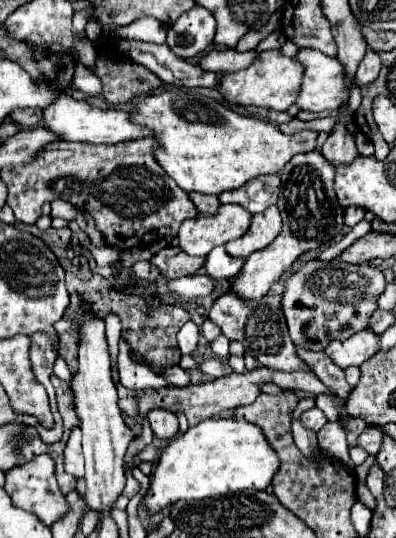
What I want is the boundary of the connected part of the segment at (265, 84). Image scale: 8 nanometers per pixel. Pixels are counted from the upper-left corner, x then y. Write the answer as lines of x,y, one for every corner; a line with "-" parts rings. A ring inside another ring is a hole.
280,50
262,52
252,66
232,74
224,74
218,90
226,100
242,106
264,106
264,108
290,108
302,86
304,66
294,56
284,56

